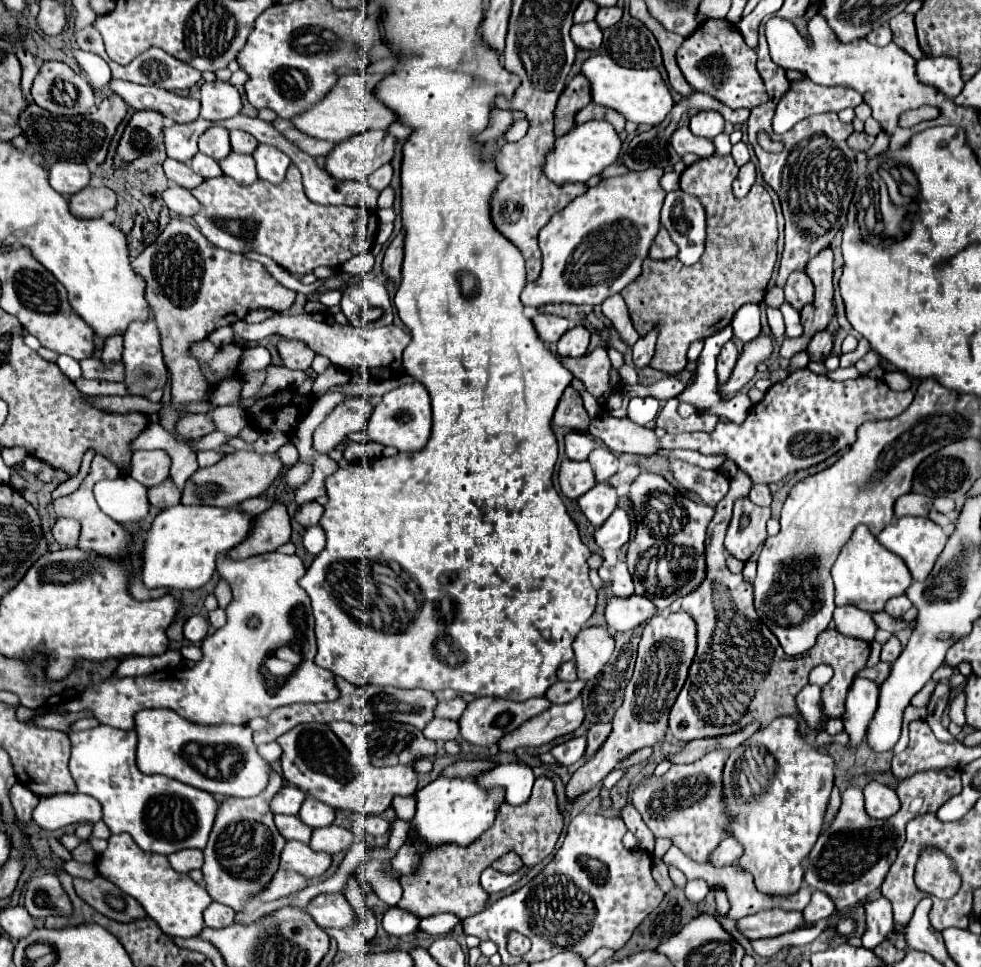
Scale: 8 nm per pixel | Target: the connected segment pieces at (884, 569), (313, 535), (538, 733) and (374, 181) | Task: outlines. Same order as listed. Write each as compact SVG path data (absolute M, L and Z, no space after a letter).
M858 525L854 529L852 537L842 547L830 573L836 589L836 605L856 605L868 613L882 611L884 603L890 597L904 595L912 583L912 575L908 573L904 561L900 561L900 557L894 555L892 551L884 549L864 525Z
M316 525L308 527L306 533L304 533L304 537L302 537L302 543L304 543L304 549L306 549L308 553L318 555L318 553L324 549L324 545L326 545L324 531L320 531Z
M580 697L576 701L570 701L568 705L552 705L548 711L528 721L528 725L516 729L516 733L508 733L508 737L500 741L500 749L514 751L518 747L540 747L554 741L556 737L572 733L582 725L582 721L584 707Z
M386 163L386 165L382 165L380 169L376 169L376 171L374 171L374 173L368 177L368 183L370 183L374 189L382 191L382 189L386 187L386 183L390 183L392 173L394 173L392 165L390 165L390 163Z

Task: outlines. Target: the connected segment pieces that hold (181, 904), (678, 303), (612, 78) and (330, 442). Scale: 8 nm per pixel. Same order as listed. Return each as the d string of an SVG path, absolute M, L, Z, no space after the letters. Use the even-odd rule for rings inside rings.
M128 833L112 835L108 839L108 847L96 859L96 869L126 895L132 895L166 935L188 939L200 935L200 931L204 929L202 913L212 903L206 889L194 883L188 875L174 873L164 855L144 853L142 849L138 849L138 845Z
M714 154L708 159L698 159L686 171L680 175L680 189L686 193L696 193L700 201L704 201L706 211L708 211L708 241L706 241L706 251L704 257L692 267L682 265L680 261L644 261L644 273L628 285L620 295L624 297L630 317L634 321L636 331L644 337L648 331L656 329L658 339L656 339L656 353L652 357L650 367L662 373L682 373L688 365L688 347L696 339L706 339L714 335L716 331L724 329L734 313L746 305L746 303L762 303L764 291L772 279L772 271L776 267L776 253L778 253L778 227L776 227L776 213L772 205L770 193L754 183L750 193L744 199L736 199L732 195L732 183L738 175L739 168L735 164L731 155Z
M594 55L584 61L582 73L590 79L594 103L616 109L626 117L626 121L636 125L660 125L674 107L670 89L658 69L626 69L618 67L618 63L614 63L608 55Z
M346 397L316 427L314 449L320 453L328 453L336 445L340 445L344 439L348 439L348 433L364 429L372 409L374 407L370 399L366 397Z

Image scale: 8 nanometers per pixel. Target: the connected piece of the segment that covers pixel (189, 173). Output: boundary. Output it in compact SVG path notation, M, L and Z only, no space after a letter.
M166 159L164 161L164 173L170 183L176 183L184 189L194 189L202 183L202 177L192 171L188 163L180 163L176 159Z

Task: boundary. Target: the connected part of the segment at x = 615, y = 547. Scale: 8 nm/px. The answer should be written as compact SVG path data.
M618 507L606 519L606 523L600 529L596 529L594 537L596 537L596 543L601 549L601 555L607 567L612 567L617 562L620 547L630 539L630 529L632 529L630 515L624 507Z

